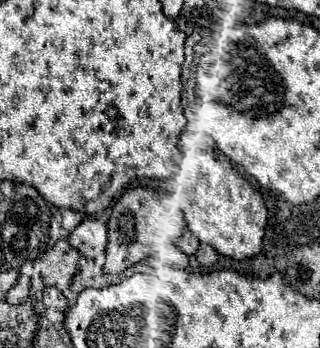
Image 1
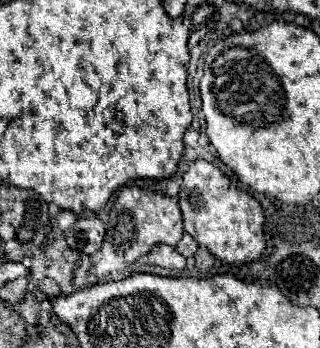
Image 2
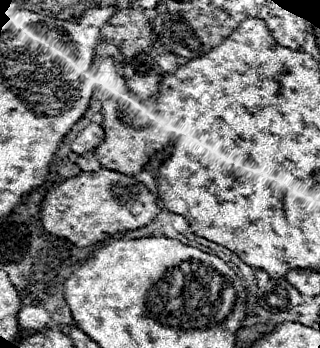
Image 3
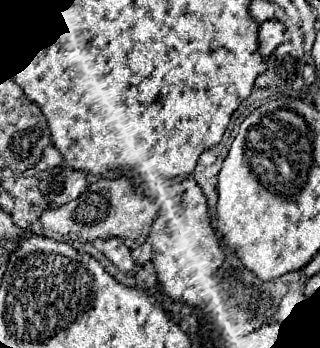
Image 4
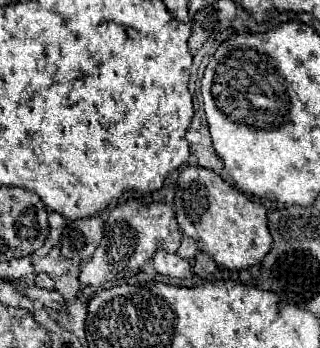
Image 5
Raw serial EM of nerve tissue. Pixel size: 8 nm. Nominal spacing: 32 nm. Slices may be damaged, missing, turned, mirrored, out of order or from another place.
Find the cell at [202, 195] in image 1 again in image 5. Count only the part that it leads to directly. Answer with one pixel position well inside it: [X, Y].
[230, 227]

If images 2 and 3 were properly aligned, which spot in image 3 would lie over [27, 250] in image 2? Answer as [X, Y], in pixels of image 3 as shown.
[161, 18]

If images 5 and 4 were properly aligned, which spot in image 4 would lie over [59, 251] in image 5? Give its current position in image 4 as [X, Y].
[35, 183]

